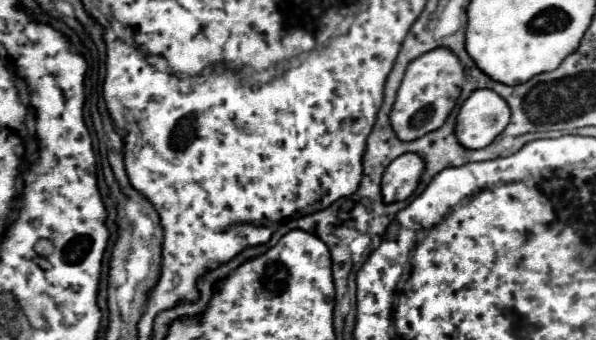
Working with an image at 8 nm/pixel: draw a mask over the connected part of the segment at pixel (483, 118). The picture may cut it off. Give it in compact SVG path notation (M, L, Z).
M476 89L460 107L456 117L456 137L466 149L482 149L498 137L510 121L510 107L498 93Z

